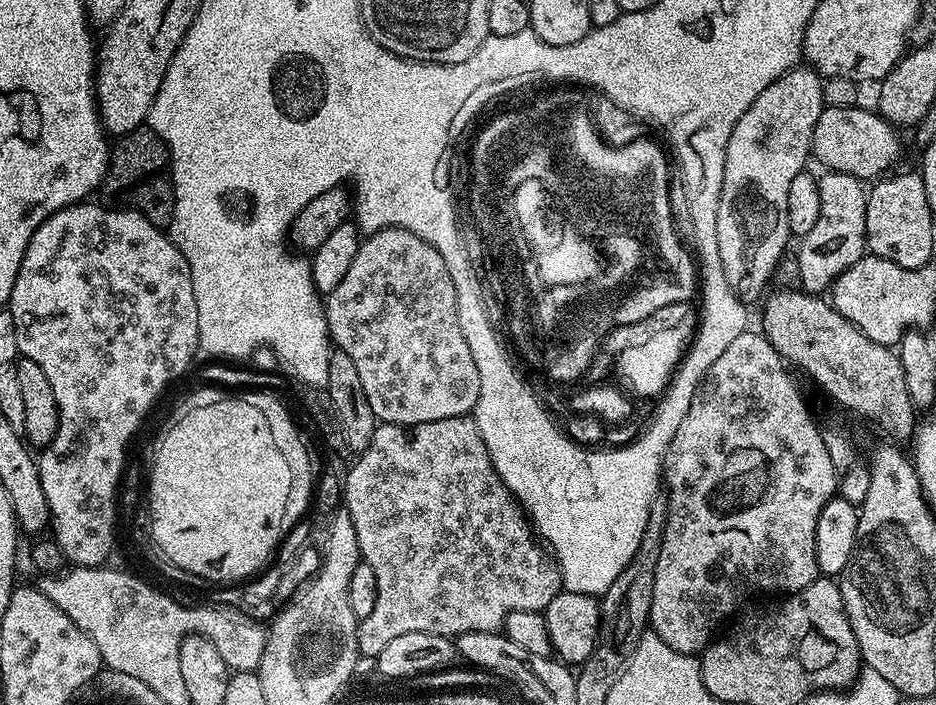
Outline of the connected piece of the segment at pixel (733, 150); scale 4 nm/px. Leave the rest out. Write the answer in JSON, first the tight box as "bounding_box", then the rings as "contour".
{"bounding_box":[718,66,825,302],"contour":[[[797,66],[785,76],[779,76],[773,84],[766,86],[766,90],[762,90],[762,94],[758,94],[758,98],[754,98],[750,110],[738,118],[730,134],[718,204],[718,254],[722,258],[722,270],[726,270],[726,282],[730,282],[737,296],[745,302],[759,301],[765,295],[764,287],[784,256],[784,247],[790,241],[786,218],[790,182],[794,182],[796,175],[805,171],[807,164],[804,163],[810,160],[812,150],[814,126],[825,106],[824,80],[820,73],[808,66]]]}

